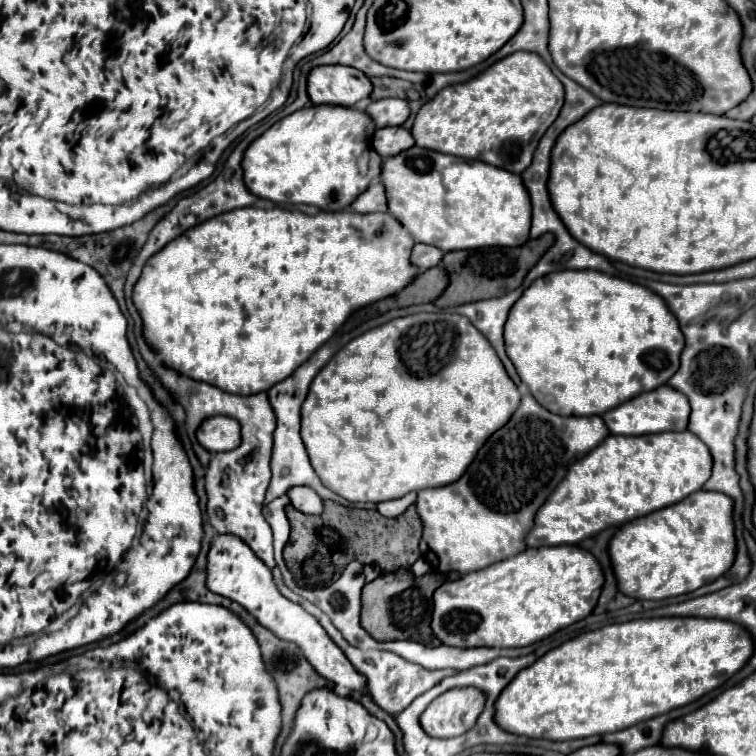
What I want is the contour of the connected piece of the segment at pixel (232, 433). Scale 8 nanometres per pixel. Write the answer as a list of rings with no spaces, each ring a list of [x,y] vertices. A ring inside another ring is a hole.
[[[216,415],[206,421],[196,431],[200,445],[212,453],[230,451],[240,445],[240,423],[226,415]]]

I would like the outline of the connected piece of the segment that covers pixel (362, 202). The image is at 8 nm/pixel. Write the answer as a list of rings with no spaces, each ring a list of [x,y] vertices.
[[[378,181],[378,183],[372,183],[352,205],[350,205],[352,211],[358,211],[358,213],[374,213],[374,211],[388,211],[388,201],[386,201],[386,189],[384,185]]]

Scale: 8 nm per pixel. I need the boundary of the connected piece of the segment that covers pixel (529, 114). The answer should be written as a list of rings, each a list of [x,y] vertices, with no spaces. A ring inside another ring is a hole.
[[[516,51],[504,57],[502,61],[494,63],[482,75],[466,83],[442,89],[434,99],[422,105],[412,125],[412,135],[418,147],[466,159],[482,159],[510,173],[522,173],[532,163],[534,151],[538,147],[538,141],[534,139],[540,135],[542,125],[546,123],[548,129],[556,121],[562,105],[564,105],[564,85],[552,73],[552,69],[536,53]]]

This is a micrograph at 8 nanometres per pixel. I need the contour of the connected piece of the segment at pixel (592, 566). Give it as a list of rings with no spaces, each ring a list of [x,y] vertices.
[[[578,545],[526,549],[436,589],[432,631],[452,647],[526,647],[590,615],[602,585],[598,559]]]

